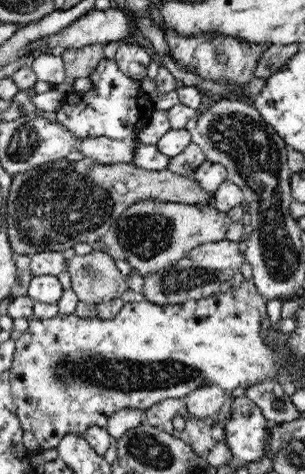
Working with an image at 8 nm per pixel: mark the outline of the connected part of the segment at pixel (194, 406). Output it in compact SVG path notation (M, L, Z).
M209 383L197 389L190 391L185 397L184 402L187 404L188 411L191 415L206 419L217 415L221 405L225 403L226 390L221 389L216 383Z

